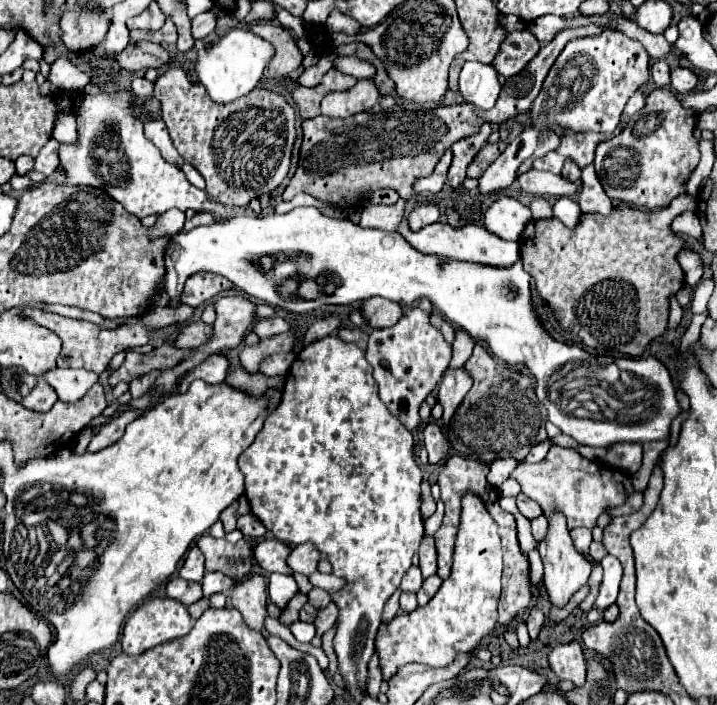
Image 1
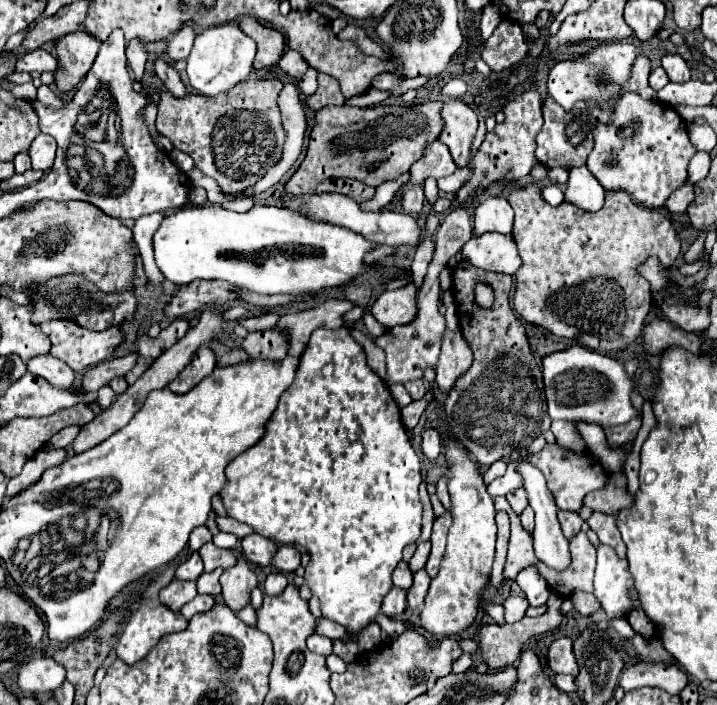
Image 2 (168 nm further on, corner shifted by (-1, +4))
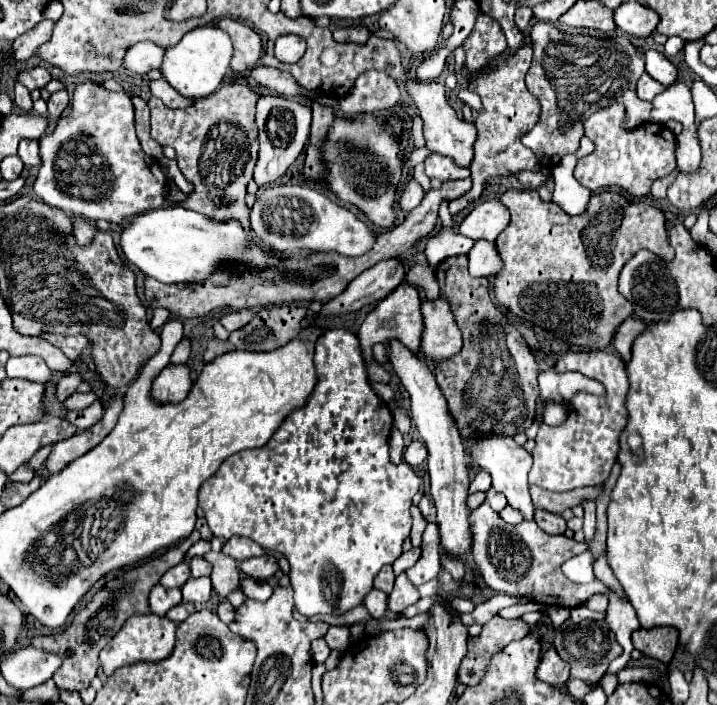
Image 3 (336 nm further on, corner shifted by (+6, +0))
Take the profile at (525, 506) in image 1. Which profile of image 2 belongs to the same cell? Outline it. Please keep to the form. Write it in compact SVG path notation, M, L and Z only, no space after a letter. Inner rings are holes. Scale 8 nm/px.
M517 488L517 490L513 490L513 492L509 492L509 494L505 494L505 498L507 498L507 502L511 504L511 508L513 508L513 512L523 512L523 508L527 506L527 496L525 496L525 492L523 492L523 488Z

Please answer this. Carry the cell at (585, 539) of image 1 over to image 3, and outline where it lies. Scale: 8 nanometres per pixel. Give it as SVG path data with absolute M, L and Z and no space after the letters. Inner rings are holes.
M536 510L536 524L548 534L564 534L566 532L566 520L548 510Z

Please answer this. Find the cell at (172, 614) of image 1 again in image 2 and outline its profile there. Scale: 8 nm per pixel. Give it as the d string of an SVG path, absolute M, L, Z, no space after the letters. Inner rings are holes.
M141 604L127 620L127 626L115 648L117 658L125 664L135 664L149 654L149 650L171 632L187 628L187 620L181 612L171 612L167 606Z

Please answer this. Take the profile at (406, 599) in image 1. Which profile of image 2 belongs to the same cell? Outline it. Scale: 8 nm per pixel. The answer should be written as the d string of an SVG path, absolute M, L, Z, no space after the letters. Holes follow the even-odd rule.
M391 588L389 594L383 598L381 612L393 618L393 616L403 614L403 610L405 610L405 590L401 590L401 588Z

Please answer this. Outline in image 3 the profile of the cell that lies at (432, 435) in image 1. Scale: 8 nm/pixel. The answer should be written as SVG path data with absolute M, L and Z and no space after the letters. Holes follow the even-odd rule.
M414 440L414 442L408 444L408 448L404 452L404 462L410 464L410 466L418 466L426 460L426 456L428 456L426 454L426 444L420 442L420 440Z

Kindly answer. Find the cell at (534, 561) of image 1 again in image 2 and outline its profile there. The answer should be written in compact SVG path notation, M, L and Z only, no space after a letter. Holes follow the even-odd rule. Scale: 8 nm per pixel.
M525 568L525 572L517 576L517 584L525 592L531 606L543 606L551 594L547 582L539 576L539 572L535 572L535 568Z

